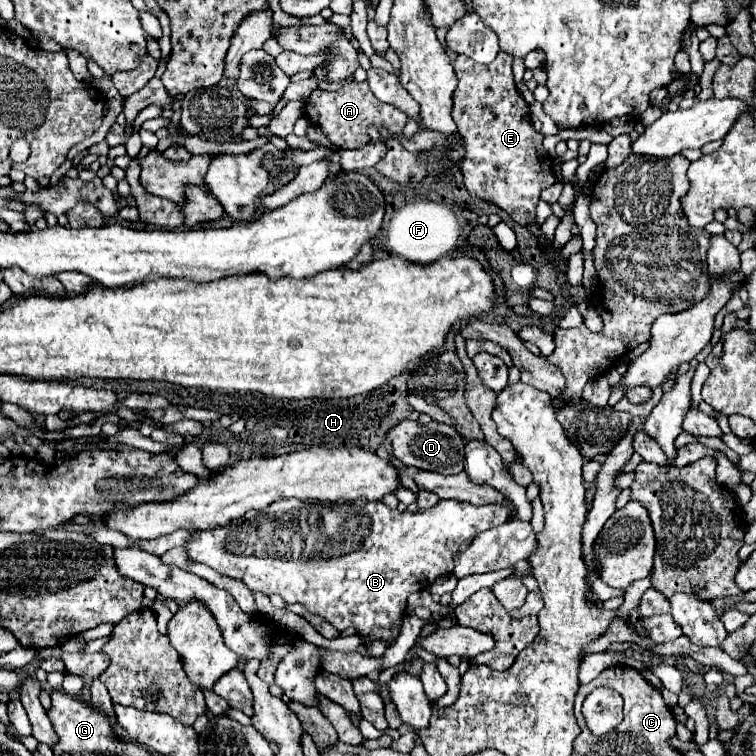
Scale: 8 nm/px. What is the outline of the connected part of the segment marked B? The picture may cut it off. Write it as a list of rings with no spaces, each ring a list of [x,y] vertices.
[[[278,500],[274,504],[270,504],[268,508],[260,510],[260,512],[248,512],[244,518],[238,518],[234,522],[230,522],[226,528],[218,528],[214,532],[192,532],[190,538],[186,540],[186,554],[190,558],[190,562],[196,562],[196,564],[206,564],[210,568],[214,568],[216,572],[220,572],[222,576],[228,576],[228,578],[236,578],[236,580],[242,580],[252,592],[262,592],[266,596],[272,596],[272,594],[280,594],[288,604],[302,604],[310,614],[316,614],[324,620],[328,620],[330,624],[334,624],[340,632],[346,630],[346,628],[354,628],[358,634],[364,634],[364,636],[370,636],[372,640],[386,640],[388,646],[392,646],[398,638],[398,632],[400,632],[400,624],[402,624],[402,616],[406,612],[406,598],[412,594],[412,592],[420,592],[420,590],[426,590],[436,578],[444,576],[444,574],[450,574],[452,568],[454,568],[454,562],[452,562],[452,554],[458,552],[458,548],[464,548],[476,534],[480,534],[482,530],[488,530],[492,526],[500,526],[504,524],[508,518],[510,518],[510,508],[506,506],[500,506],[500,504],[484,504],[484,506],[474,506],[470,502],[458,502],[458,500],[440,500],[434,508],[428,508],[428,510],[418,510],[418,512],[398,512],[398,510],[392,510],[388,506],[384,506],[382,502],[374,500],[374,502],[366,502],[366,504],[358,504],[354,506],[352,510],[352,518],[348,520],[342,520],[338,524],[338,532],[334,536],[326,536],[324,530],[322,530],[322,514],[328,514],[330,508],[336,508],[332,504],[318,504],[318,502],[298,502],[298,500]]]

